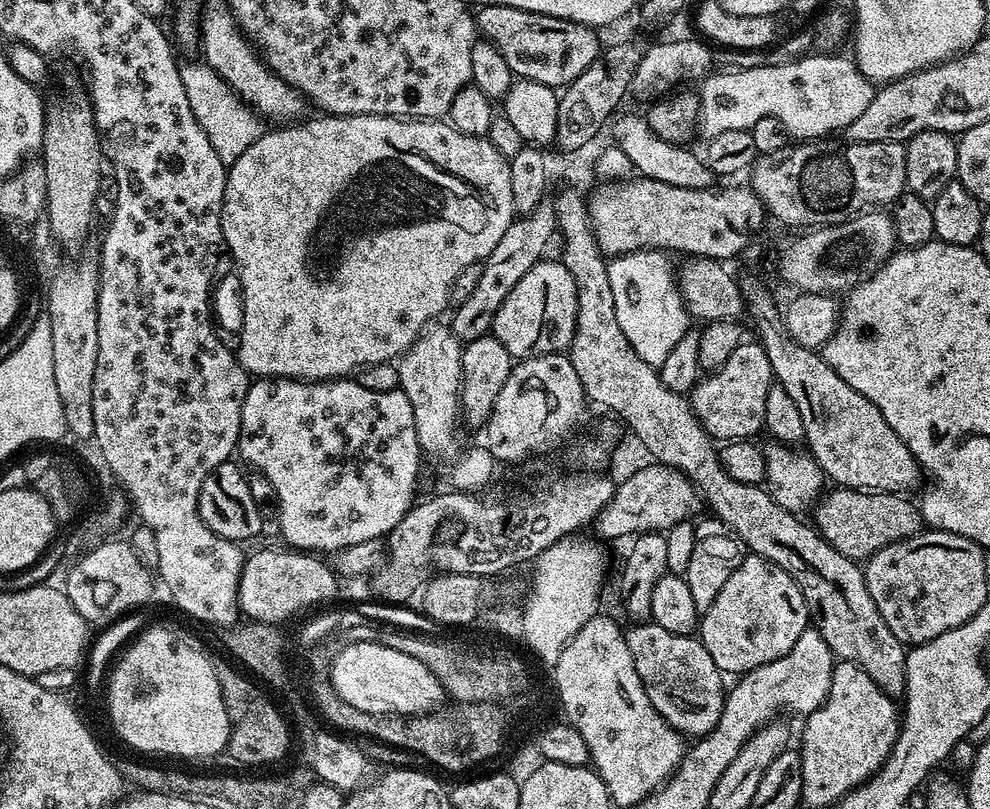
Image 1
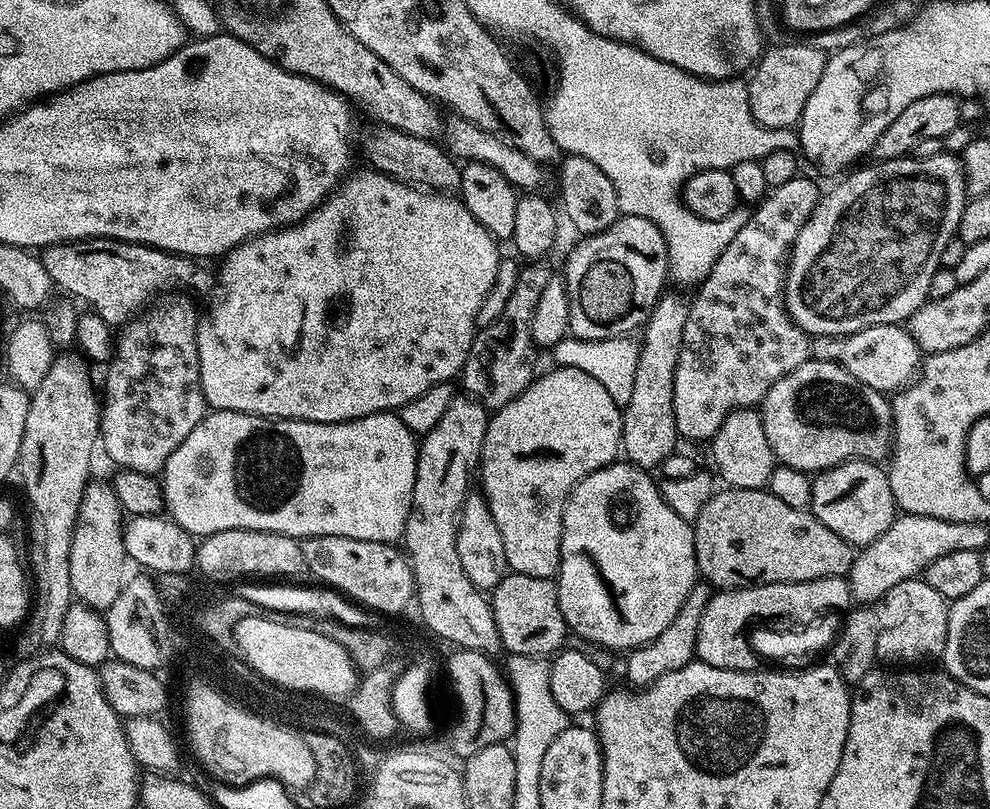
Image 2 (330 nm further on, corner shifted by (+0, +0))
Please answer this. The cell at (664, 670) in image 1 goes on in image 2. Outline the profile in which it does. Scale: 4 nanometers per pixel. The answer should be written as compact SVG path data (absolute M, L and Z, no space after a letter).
M552 366L549 372L544 372L541 376L539 373L533 379L531 386L522 394L518 394L518 398L514 398L514 402L495 409L489 415L488 429L486 430L486 438L484 439L484 449L480 452L478 484L480 480L481 486L484 487L482 489L482 495L488 502L488 509L494 518L494 526L498 526L498 534L502 534L502 546L506 550L506 562L512 572L521 572L522 574L530 574L531 576L555 577L556 572L560 569L562 514L568 501L568 495L575 490L578 482L582 482L582 478L594 474L594 470L604 468L606 465L613 463L621 455L623 434L624 418L621 405L616 404L614 398L610 398L610 393L607 392L606 386L602 386L602 382L598 382L596 378L590 378L590 374L586 374L584 370L578 370L577 368Z

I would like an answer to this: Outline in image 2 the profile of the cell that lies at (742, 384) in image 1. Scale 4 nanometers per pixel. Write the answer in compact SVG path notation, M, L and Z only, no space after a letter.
M808 359L802 366L790 370L790 374L778 378L758 405L762 430L766 430L766 442L770 442L772 453L779 463L794 470L815 474L845 464L848 460L884 462L889 459L894 439L889 397L864 387L854 374L845 370L843 364L832 360Z

